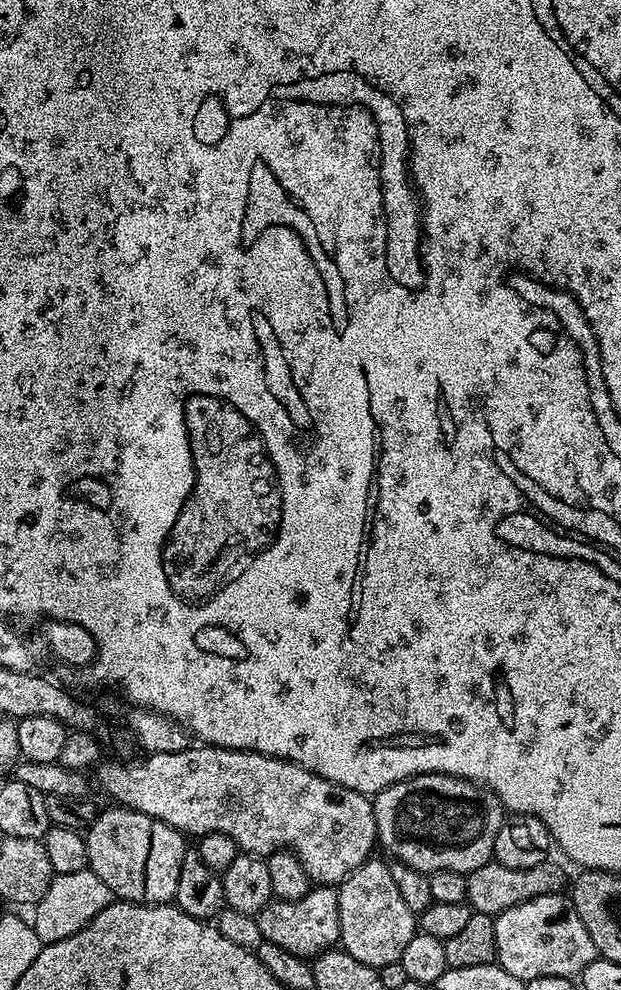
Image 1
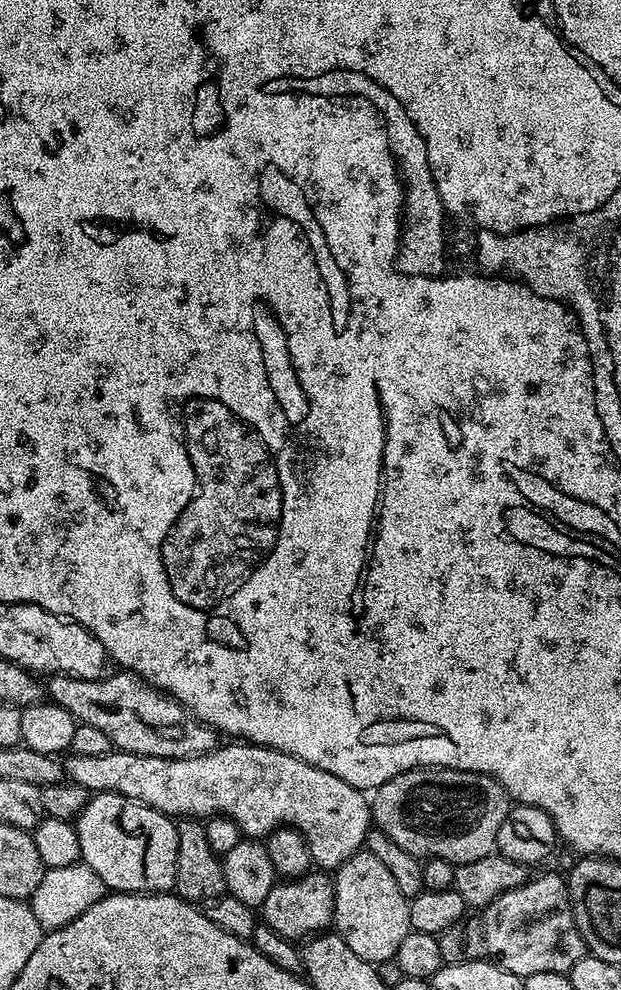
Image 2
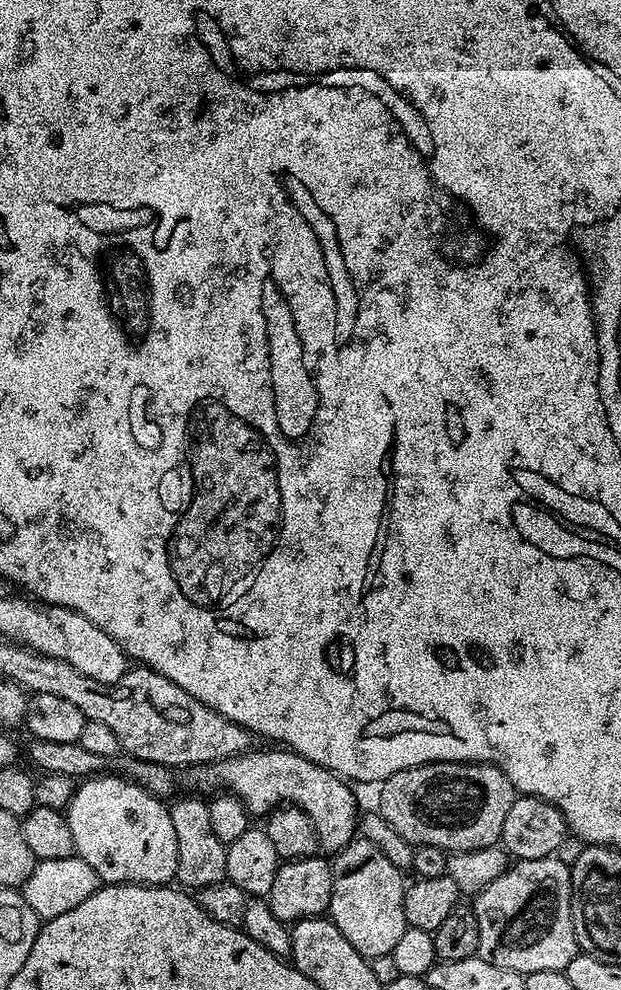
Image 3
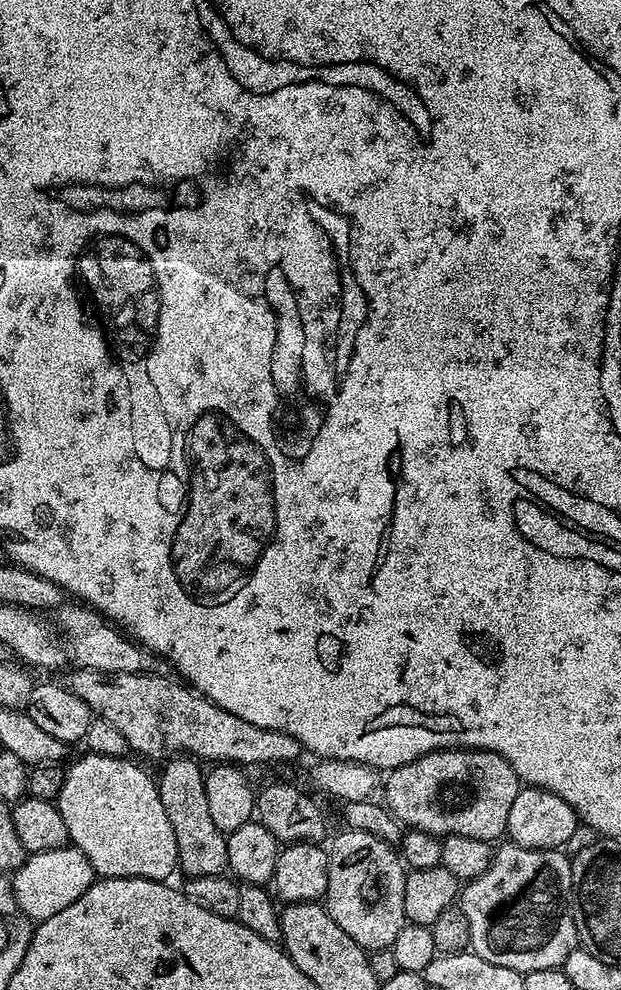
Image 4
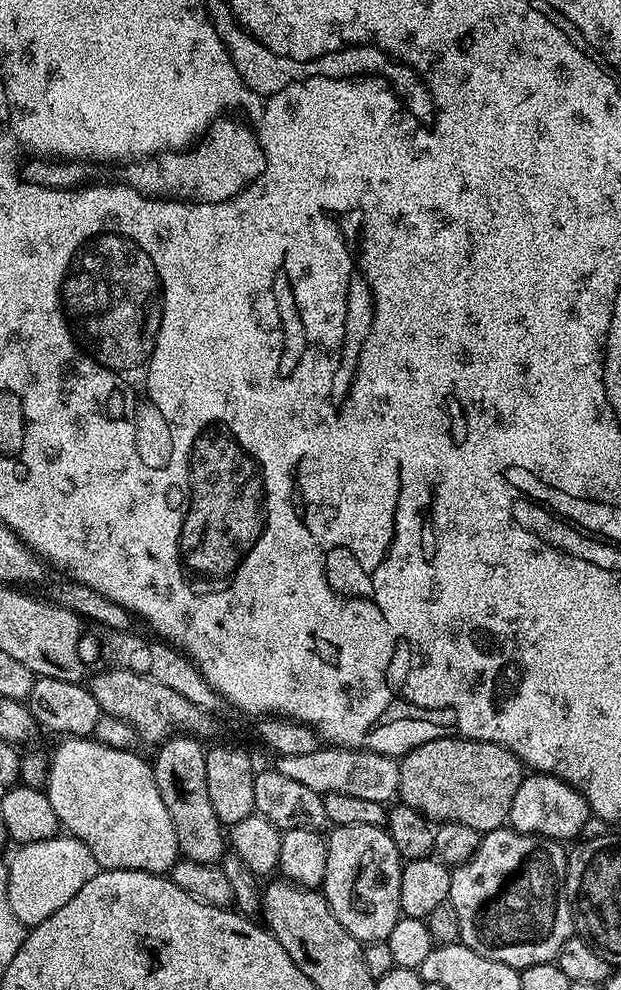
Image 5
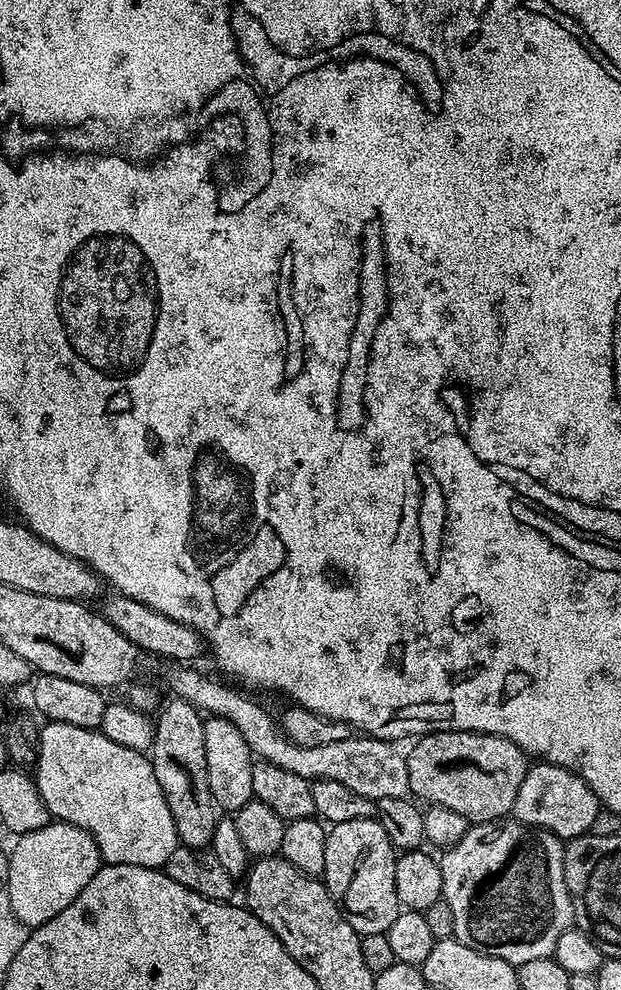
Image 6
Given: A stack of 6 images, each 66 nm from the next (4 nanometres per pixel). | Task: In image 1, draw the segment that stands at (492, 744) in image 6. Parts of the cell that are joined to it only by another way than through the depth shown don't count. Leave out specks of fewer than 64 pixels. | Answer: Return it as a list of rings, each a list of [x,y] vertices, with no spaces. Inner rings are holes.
[[[431,772],[411,776],[386,790],[375,793],[372,800],[376,839],[397,864],[405,864],[419,872],[433,873],[438,870],[454,870],[465,874],[486,866],[493,859],[494,838],[506,819],[506,809],[496,795],[483,784]]]

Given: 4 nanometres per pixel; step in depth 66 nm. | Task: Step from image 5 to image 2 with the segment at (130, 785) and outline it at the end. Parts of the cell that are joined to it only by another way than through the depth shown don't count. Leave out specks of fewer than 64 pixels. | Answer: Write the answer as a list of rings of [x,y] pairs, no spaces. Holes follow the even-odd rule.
[[[97,792],[74,820],[80,858],[112,892],[171,893],[176,887],[178,834],[173,817],[113,792]]]

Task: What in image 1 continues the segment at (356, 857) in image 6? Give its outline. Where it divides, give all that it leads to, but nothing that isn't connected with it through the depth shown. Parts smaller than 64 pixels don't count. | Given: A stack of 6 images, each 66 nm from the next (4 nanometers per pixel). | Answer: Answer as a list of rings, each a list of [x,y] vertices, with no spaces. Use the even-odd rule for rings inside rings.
[[[369,858],[358,870],[354,870],[338,888],[338,918],[340,919],[340,944],[343,951],[349,952],[358,962],[379,970],[382,966],[400,963],[402,950],[410,938],[418,931],[417,913],[402,902],[402,894],[398,894],[398,886],[394,886],[394,878],[390,878],[390,870],[385,861]]]

